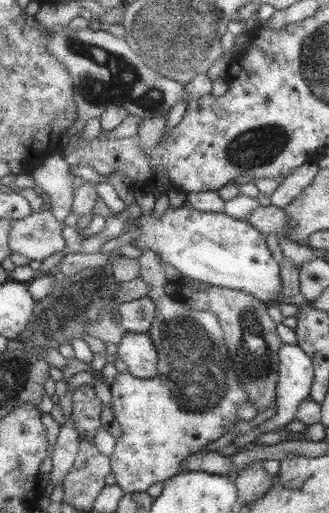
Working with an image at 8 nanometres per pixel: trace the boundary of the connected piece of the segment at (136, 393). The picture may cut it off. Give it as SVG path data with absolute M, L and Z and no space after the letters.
M152 250L140 253L138 264L138 277L152 286L147 295L153 299L155 312L150 329L145 335L150 337L155 345L159 361L158 374L150 379L129 377L125 372L108 385L112 415L120 426L120 435L115 439L114 449L109 455L110 474L114 476L115 484L123 493L144 492L150 485L167 482L179 474L183 461L189 455L202 451L204 445L229 433L231 425L239 420L236 409L248 403L247 392L239 382L233 361L229 358L218 316L211 311L190 309L166 296L163 286L167 281L161 267L162 262Z

